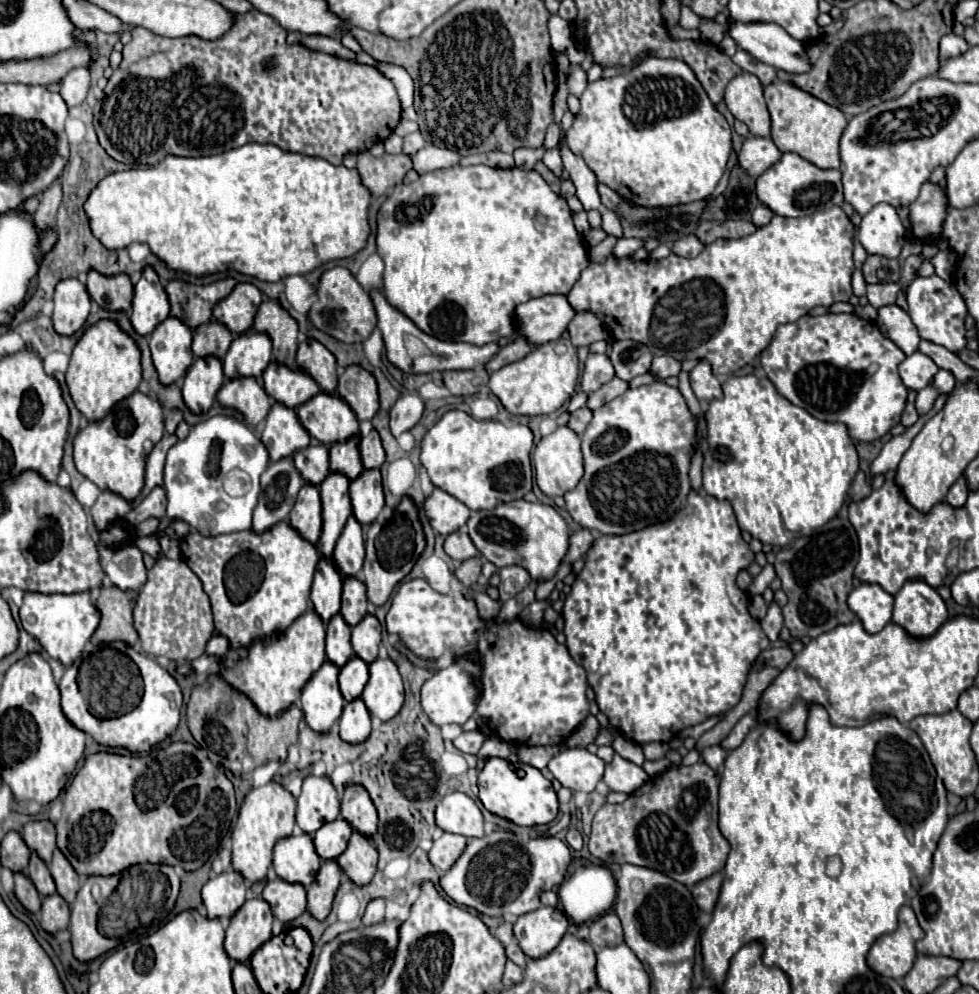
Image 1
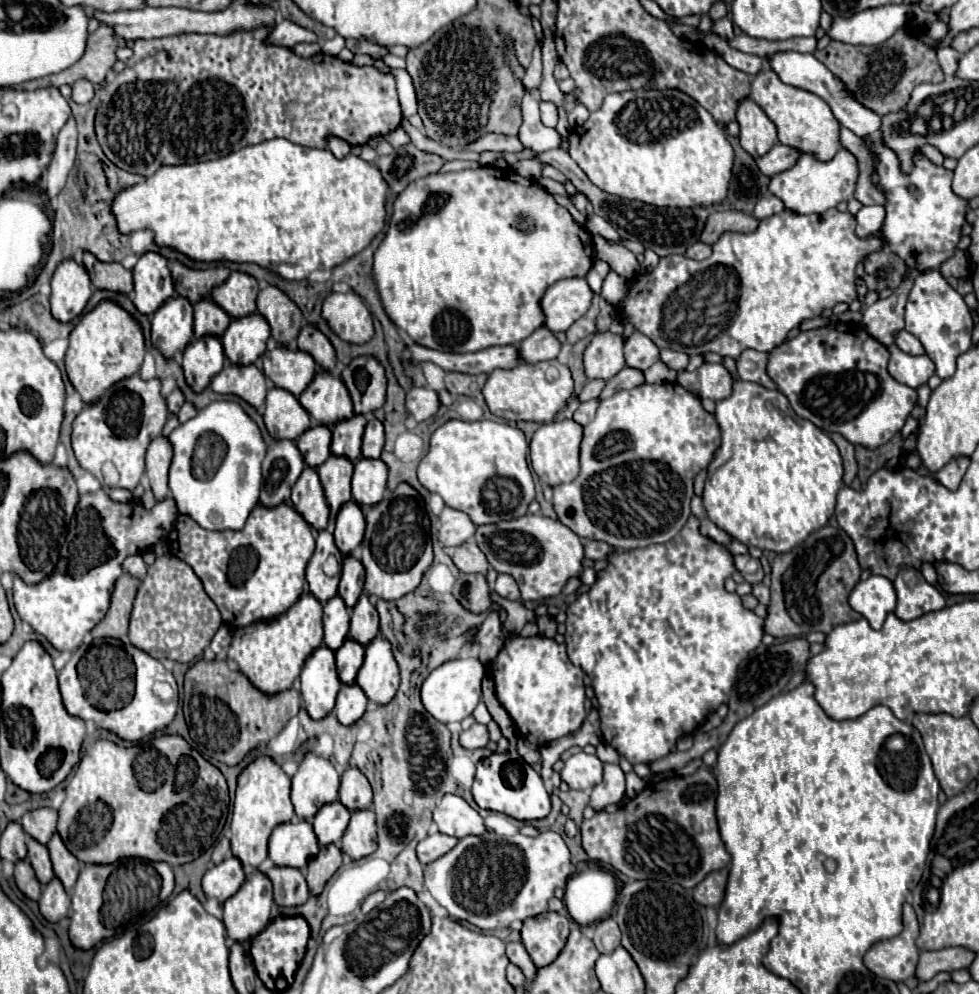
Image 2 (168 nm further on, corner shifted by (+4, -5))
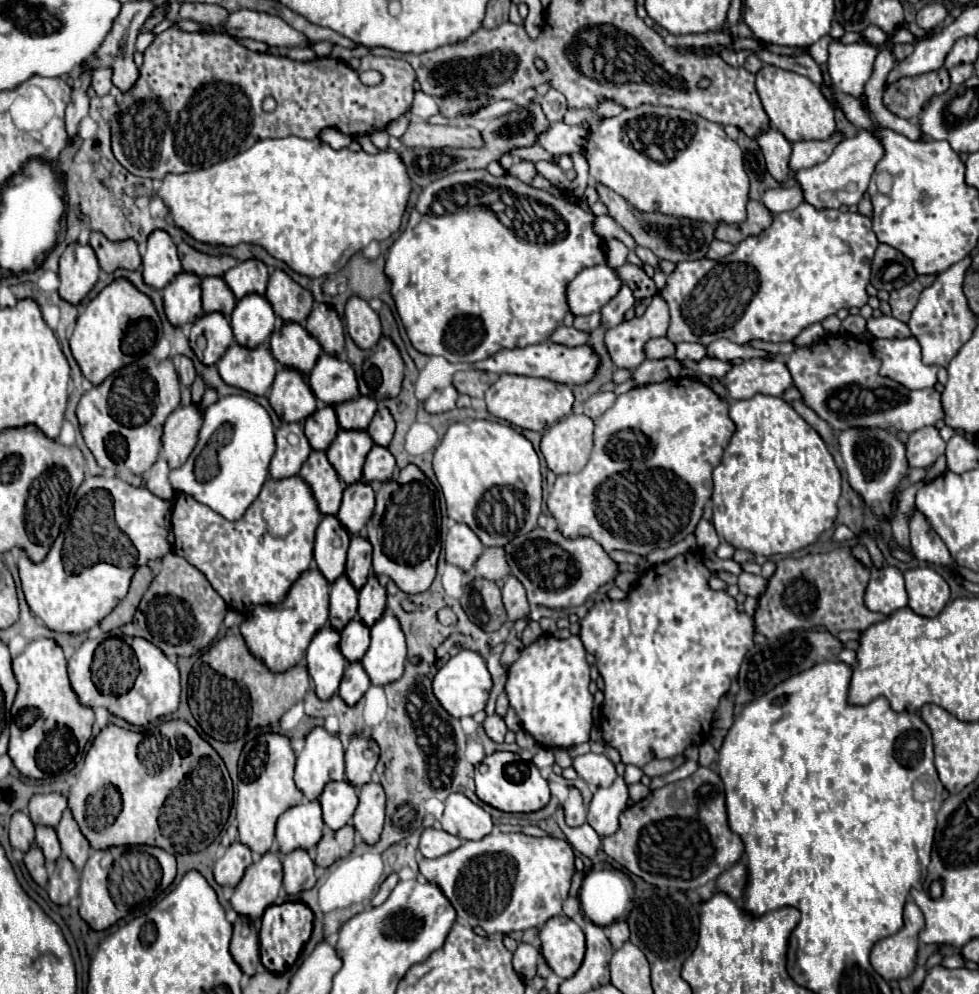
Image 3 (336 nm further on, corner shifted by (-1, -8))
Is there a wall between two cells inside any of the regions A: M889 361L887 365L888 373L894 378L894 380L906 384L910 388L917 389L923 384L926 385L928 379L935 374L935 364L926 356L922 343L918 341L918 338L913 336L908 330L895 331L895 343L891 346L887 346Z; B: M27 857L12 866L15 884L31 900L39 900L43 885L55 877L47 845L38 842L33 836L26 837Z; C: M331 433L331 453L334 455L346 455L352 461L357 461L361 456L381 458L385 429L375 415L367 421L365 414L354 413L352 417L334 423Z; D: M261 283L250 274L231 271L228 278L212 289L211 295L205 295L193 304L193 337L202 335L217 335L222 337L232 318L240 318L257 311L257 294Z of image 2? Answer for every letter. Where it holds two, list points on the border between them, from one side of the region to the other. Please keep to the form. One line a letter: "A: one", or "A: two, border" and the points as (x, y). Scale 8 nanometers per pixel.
A: two, border (895, 342), (902, 350), (908, 353), (924, 353)
B: two, border (27, 857), (35, 872), (41, 886)
C: two, border (367, 421), (361, 435), (360, 453), (362, 455)
D: two, border (211, 295), (221, 307), (231, 318)

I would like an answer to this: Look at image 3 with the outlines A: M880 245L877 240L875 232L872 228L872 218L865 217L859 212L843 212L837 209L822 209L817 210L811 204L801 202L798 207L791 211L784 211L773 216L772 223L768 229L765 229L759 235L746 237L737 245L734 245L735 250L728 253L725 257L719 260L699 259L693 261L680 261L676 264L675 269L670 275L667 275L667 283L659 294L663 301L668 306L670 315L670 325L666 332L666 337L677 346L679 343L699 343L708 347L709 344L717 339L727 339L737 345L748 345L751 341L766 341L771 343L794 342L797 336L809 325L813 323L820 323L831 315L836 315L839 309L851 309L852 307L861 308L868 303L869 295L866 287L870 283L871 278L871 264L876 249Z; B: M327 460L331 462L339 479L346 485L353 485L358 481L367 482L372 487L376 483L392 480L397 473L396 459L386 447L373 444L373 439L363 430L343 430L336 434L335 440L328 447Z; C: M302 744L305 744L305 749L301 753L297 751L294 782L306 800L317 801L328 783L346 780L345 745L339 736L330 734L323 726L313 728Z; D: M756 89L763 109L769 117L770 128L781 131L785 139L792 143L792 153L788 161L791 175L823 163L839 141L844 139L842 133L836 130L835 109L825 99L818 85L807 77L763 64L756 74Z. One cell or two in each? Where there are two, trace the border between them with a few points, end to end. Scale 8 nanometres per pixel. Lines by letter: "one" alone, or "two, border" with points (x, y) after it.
A: one
B: two, border (374, 445), (368, 451), (364, 460), (362, 479)
C: one
D: two, border (836, 130), (827, 140), (797, 140), (792, 143)

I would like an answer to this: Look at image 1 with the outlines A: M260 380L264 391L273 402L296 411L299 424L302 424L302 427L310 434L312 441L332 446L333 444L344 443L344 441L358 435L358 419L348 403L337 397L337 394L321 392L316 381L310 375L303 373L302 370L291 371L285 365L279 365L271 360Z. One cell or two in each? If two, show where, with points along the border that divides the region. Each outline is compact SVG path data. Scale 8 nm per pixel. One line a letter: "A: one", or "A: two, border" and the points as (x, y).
A: two, border (321, 392), (309, 398), (295, 410)

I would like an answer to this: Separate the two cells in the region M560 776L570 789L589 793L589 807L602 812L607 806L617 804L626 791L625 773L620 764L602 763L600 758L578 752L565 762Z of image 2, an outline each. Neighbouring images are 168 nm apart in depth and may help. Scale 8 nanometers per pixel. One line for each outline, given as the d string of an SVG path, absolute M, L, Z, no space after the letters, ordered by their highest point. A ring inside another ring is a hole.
M578 752L565 762L560 776L570 789L591 793L594 786L603 780L603 763L600 758L586 752Z
M603 763L603 780L589 793L589 807L594 812L602 812L607 806L620 802L625 791L625 773L620 764Z

